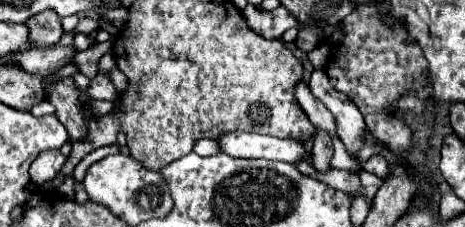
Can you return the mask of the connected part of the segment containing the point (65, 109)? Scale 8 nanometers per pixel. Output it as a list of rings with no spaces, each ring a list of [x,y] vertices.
[[[71,77],[61,79],[55,85],[47,87],[49,103],[55,105],[55,115],[61,125],[67,129],[71,141],[83,139],[87,135],[87,117],[83,113],[83,103],[79,101],[79,91]]]

